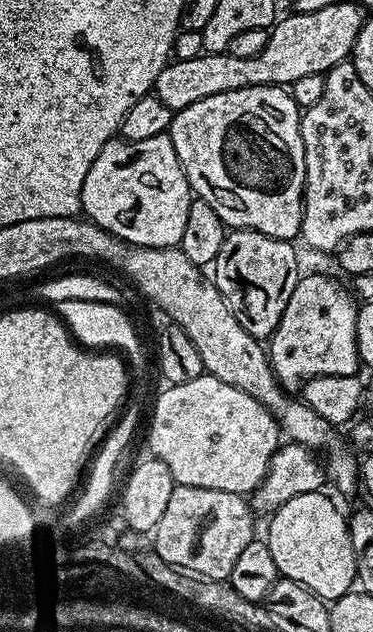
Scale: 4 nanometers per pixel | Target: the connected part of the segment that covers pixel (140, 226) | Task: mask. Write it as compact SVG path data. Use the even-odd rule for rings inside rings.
M168 133L138 141L109 141L103 151L95 155L95 163L91 163L91 171L87 171L87 179L83 179L81 188L81 208L88 220L108 233L115 234L120 241L129 245L142 245L148 249L171 249L180 246L183 230L187 228L187 211L193 200L195 194L189 187L189 180L179 163L179 155Z

